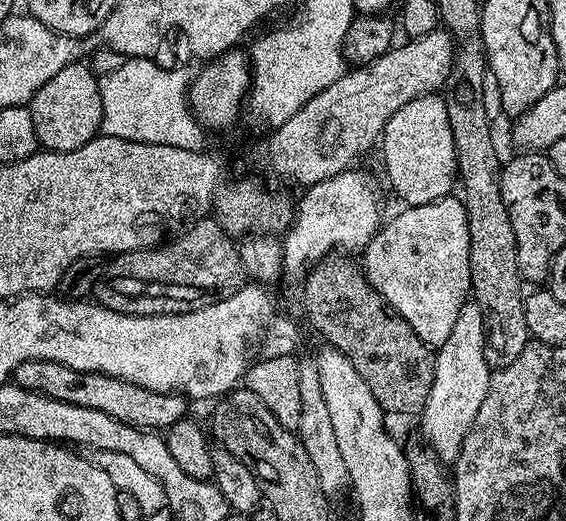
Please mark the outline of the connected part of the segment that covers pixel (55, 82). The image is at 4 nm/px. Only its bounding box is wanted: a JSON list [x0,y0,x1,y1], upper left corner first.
[30,62,103,151]

